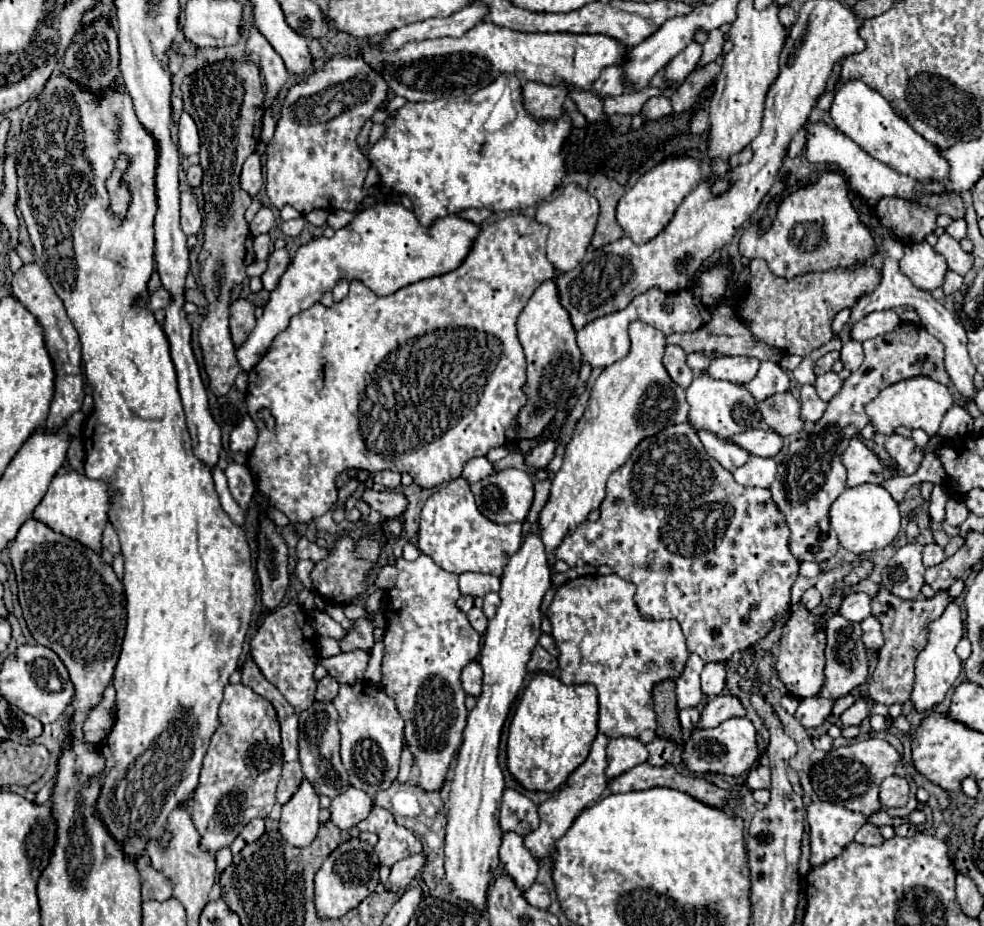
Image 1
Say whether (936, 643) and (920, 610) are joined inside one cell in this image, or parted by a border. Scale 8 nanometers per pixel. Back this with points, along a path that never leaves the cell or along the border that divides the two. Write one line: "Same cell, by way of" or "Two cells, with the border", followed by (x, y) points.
Two cells, with the border (910, 703), (914, 683), (915, 661), (917, 660), (917, 655), (927, 645), (929, 623), (941, 617), (950, 600)

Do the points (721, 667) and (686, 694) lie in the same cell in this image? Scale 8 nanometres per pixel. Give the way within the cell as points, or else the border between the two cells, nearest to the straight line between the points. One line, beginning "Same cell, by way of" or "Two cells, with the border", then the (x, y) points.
Two cells, with the border (706, 664), (703, 667), (700, 676), (702, 692), (704, 693), (704, 696), (706, 698)

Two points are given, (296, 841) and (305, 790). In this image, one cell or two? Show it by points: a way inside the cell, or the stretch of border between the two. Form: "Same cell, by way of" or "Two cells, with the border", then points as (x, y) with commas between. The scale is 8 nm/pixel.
Same cell, by way of (297, 816)

